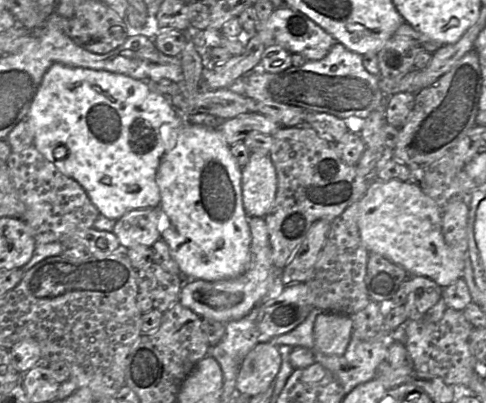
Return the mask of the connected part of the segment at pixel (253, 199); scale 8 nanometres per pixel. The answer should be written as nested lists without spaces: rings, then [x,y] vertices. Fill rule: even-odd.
[[[251,153],[241,174],[246,216],[263,218],[270,211],[277,191],[276,170],[270,156]]]

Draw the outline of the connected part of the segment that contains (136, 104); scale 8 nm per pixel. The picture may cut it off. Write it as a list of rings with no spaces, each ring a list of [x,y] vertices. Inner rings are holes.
[[[55,63],[44,74],[25,120],[32,128],[33,145],[35,148],[47,160],[52,162],[62,174],[75,180],[84,189],[90,201],[101,215],[116,221],[124,214],[134,209],[159,208],[160,190],[156,183],[157,169],[162,157],[174,148],[177,135],[185,123],[185,118],[175,111],[164,96],[151,91],[144,81],[119,73],[70,67],[61,63]],[[59,145],[64,145],[67,148],[67,156],[64,159],[55,158],[54,150]]]

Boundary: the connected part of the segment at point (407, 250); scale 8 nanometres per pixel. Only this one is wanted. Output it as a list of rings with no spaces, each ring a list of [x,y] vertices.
[[[398,179],[370,182],[366,193],[359,200],[358,227],[365,248],[401,266],[409,276],[424,276],[445,288],[463,277],[467,255],[458,255],[445,242],[442,232],[442,214],[438,205],[421,188]]]

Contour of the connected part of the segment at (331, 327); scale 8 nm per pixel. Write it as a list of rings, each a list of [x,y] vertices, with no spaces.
[[[329,311],[321,312],[314,322],[313,351],[326,355],[342,355],[349,344],[352,331],[351,316]]]

